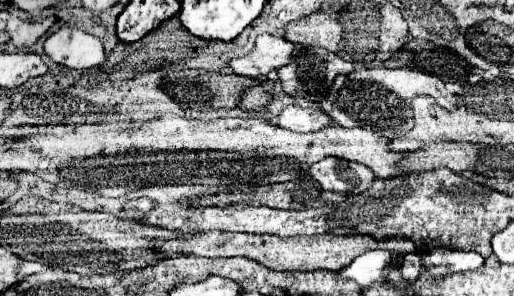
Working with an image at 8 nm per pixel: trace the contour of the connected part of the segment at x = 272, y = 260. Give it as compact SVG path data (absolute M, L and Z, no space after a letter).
M199 231L175 237L171 241L155 241L155 251L165 255L175 253L193 253L203 257L249 257L265 267L271 267L275 271L313 271L313 269L331 269L337 271L341 267L347 267L357 255L369 251L369 249L389 249L389 251L415 251L413 241L409 239L389 239L389 241L377 241L367 235L315 235L315 237L275 237L275 235L255 235L255 233L229 233L229 231Z

